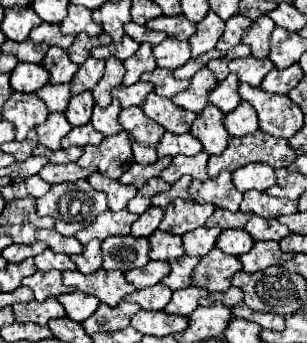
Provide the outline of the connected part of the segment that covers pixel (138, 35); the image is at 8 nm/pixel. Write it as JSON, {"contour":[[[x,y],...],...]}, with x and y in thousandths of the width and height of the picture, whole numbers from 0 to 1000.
{"contour":[[[414,67],[407,96],[446,125],[492,125],[492,131],[511,131],[544,108],[531,90],[492,90],[472,73],[446,73],[446,67]]]}

